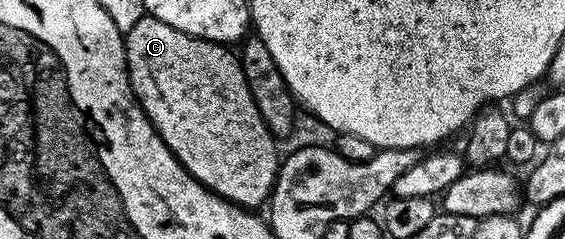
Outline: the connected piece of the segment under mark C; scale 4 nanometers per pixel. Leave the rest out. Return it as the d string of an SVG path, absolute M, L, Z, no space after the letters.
M145 16L138 20L137 24L123 35L123 40L124 60L128 64L128 81L132 84L132 92L136 96L136 101L144 110L145 116L151 120L154 129L160 133L162 140L170 148L170 152L184 165L184 170L190 172L190 176L197 178L206 189L213 190L218 197L226 199L227 202L245 208L260 208L256 207L260 205L263 207L272 197L272 188L276 184L276 174L280 170L282 154L276 151L277 139L273 138L272 133L266 128L266 124L254 104L254 96L246 84L246 76L240 67L239 57L233 51L231 54L228 51L231 49L227 45L201 38L192 38L186 32L178 32L178 28L170 28L170 24L162 24L162 20L151 16Z

